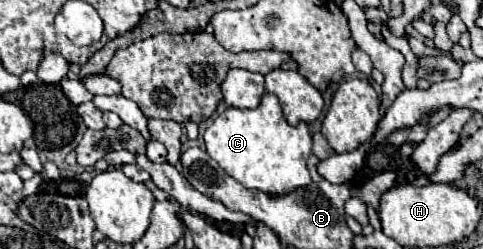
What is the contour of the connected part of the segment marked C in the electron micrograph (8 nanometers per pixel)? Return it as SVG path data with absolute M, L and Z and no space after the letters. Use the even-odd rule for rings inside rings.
M265 92L261 96L261 104L253 110L229 106L219 114L205 130L205 146L207 154L245 188L285 194L311 184L311 176L307 172L307 158L311 154L309 128L305 122L291 126L281 112L279 98L271 92Z

